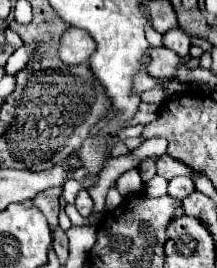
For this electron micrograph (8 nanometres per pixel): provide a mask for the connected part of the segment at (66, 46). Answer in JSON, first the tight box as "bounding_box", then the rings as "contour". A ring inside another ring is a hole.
{"bounding_box":[58,29,94,65],"contour":[[[66,29],[60,37],[58,57],[66,65],[80,65],[94,53],[94,41],[82,29]]]}

